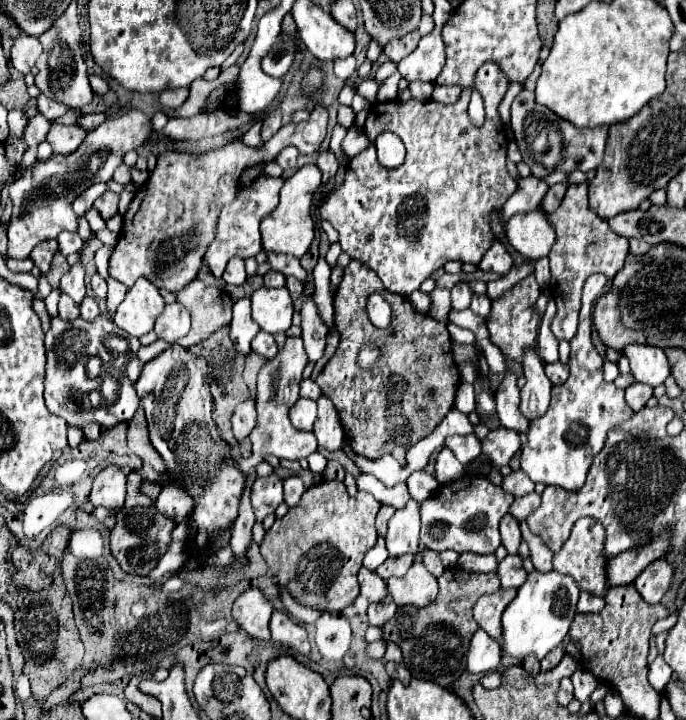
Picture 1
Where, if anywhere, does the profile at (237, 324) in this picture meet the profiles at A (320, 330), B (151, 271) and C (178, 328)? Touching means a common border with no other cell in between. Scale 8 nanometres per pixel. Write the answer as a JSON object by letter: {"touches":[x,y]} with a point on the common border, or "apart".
{"A":"apart","B":"apart","C":"apart"}

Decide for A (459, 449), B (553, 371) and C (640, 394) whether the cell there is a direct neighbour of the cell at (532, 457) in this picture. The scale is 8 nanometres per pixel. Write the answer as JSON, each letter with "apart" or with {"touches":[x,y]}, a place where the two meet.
{"A":"apart","B":{"touches":[566,379]},"C":{"touches":[627,402]}}

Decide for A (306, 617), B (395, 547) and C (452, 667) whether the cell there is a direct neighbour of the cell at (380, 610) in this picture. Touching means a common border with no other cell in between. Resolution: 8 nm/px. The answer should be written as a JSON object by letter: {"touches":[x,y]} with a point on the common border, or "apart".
{"A":"apart","B":"apart","C":{"touches":[392,617]}}

